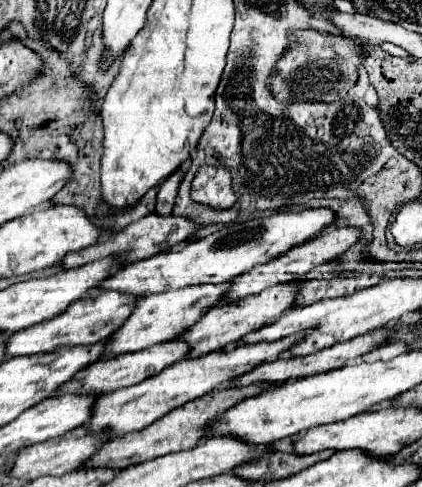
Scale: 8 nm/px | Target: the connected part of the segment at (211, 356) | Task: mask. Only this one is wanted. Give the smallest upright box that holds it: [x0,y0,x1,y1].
[89,328,315,436]

